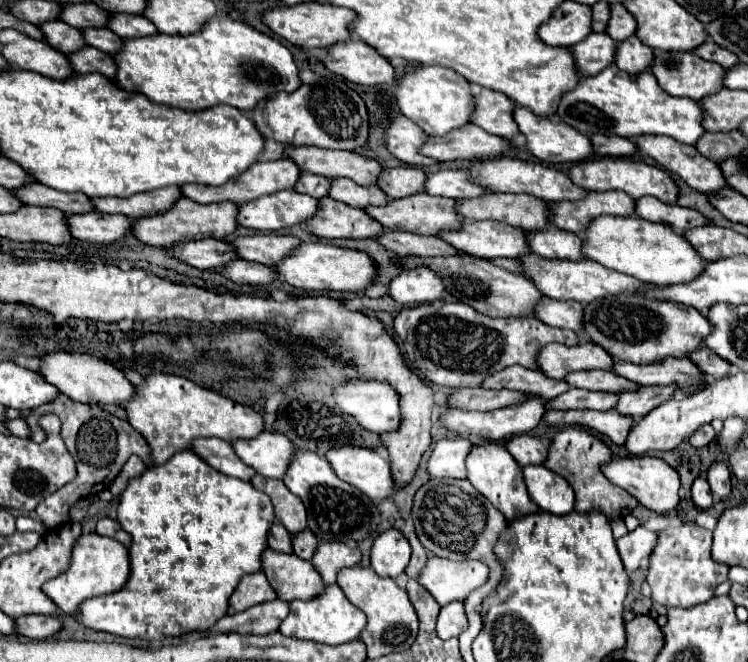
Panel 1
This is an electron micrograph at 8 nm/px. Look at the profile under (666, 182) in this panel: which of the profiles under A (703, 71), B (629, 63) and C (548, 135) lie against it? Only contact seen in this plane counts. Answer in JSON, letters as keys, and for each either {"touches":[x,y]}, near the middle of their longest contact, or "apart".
{"A":"apart","B":"apart","C":{"touches":[582,161]}}

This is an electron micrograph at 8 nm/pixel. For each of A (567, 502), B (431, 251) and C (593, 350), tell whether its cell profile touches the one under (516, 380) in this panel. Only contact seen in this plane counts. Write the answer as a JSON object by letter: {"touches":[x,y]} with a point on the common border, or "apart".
{"A":"apart","B":"apart","C":{"touches":[550,377]}}

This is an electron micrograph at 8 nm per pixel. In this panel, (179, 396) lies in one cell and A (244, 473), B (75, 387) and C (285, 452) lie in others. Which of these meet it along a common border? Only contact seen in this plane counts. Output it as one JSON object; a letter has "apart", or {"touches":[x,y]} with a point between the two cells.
{"A":{"touches":[209,437]},"B":{"touches":[133,397]},"C":{"touches":[248,439]}}

